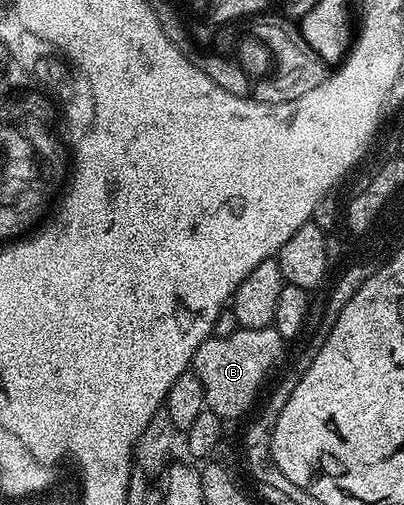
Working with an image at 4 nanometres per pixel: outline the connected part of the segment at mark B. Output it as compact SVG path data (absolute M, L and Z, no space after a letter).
M272 326L249 330L237 328L230 336L213 336L205 340L192 357L194 372L198 380L202 380L205 407L213 410L222 420L242 417L251 408L264 377L279 360L284 346L285 339Z

